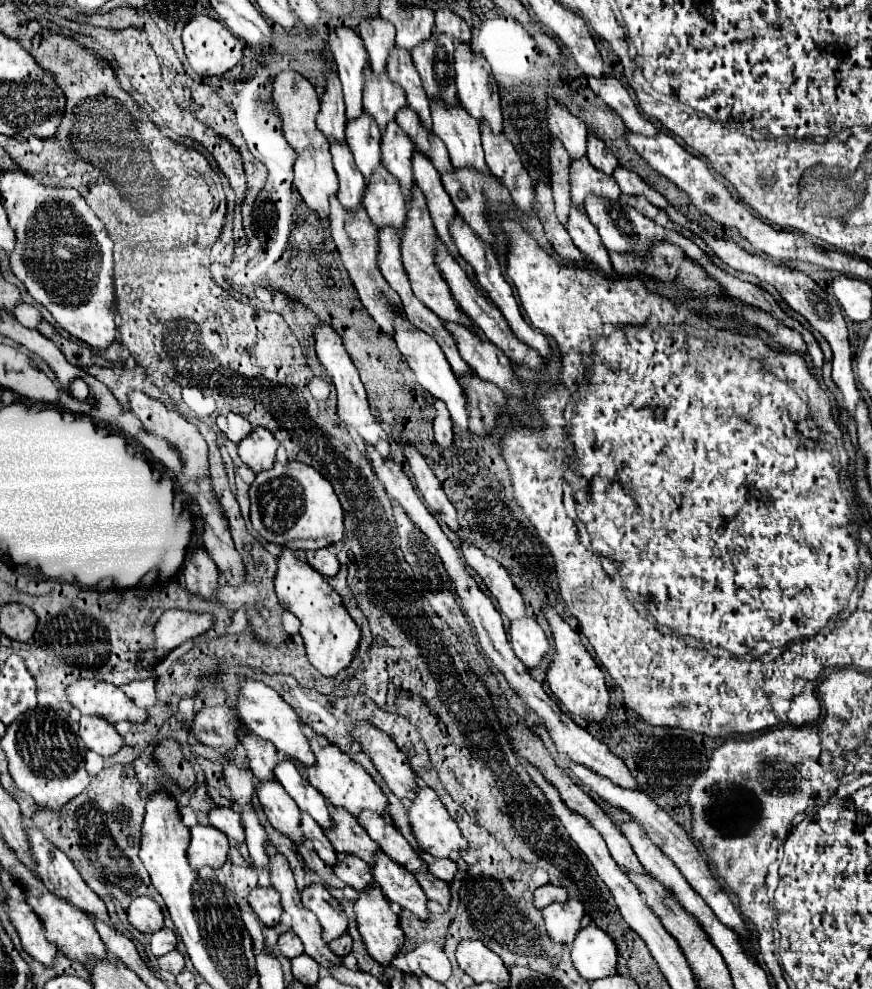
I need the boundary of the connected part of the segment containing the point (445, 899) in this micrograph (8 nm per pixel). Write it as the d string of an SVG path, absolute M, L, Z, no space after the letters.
M430 872L420 874L416 878L418 878L422 890L426 892L426 896L430 900L436 900L444 910L448 910L448 906L450 906L450 886L446 882L442 882L442 880L436 880Z

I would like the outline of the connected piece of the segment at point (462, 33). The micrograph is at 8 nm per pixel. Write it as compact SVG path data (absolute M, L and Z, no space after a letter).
M438 8L434 12L434 30L432 34L450 34L454 42L470 42L468 24L448 8Z

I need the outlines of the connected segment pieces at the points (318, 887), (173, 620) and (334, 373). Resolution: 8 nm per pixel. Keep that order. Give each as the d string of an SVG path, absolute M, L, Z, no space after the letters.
M310 884L302 890L302 904L312 910L322 924L324 942L332 942L346 932L348 916L340 902L326 890L324 884Z
M166 610L156 628L156 650L146 652L142 658L142 666L148 668L152 662L156 662L156 656L164 656L176 646L184 644L186 640L192 640L194 636L206 632L210 628L210 614L190 614L184 610Z
M318 324L314 328L314 338L316 338L316 354L318 354L320 362L324 364L328 376L332 378L332 384L338 390L338 416L344 420L346 426L352 426L362 436L362 440L374 442L376 450L380 454L388 456L390 454L390 450L388 450L388 436L382 430L382 426L376 422L376 418L372 416L372 412L370 412L370 406L368 406L368 400L366 400L366 390L364 390L364 386L362 386L360 378L358 378L356 366L352 364L346 348L344 348L342 336L336 330L332 330L328 324Z

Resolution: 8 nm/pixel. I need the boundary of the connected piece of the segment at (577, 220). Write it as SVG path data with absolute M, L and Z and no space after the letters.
M576 204L570 206L566 230L572 236L576 248L586 258L590 258L606 274L612 272L612 264L610 264L610 258L608 258L608 250L602 246L602 240L598 238L598 230L590 222L590 218L588 218L588 214L586 214L584 208L578 208Z

